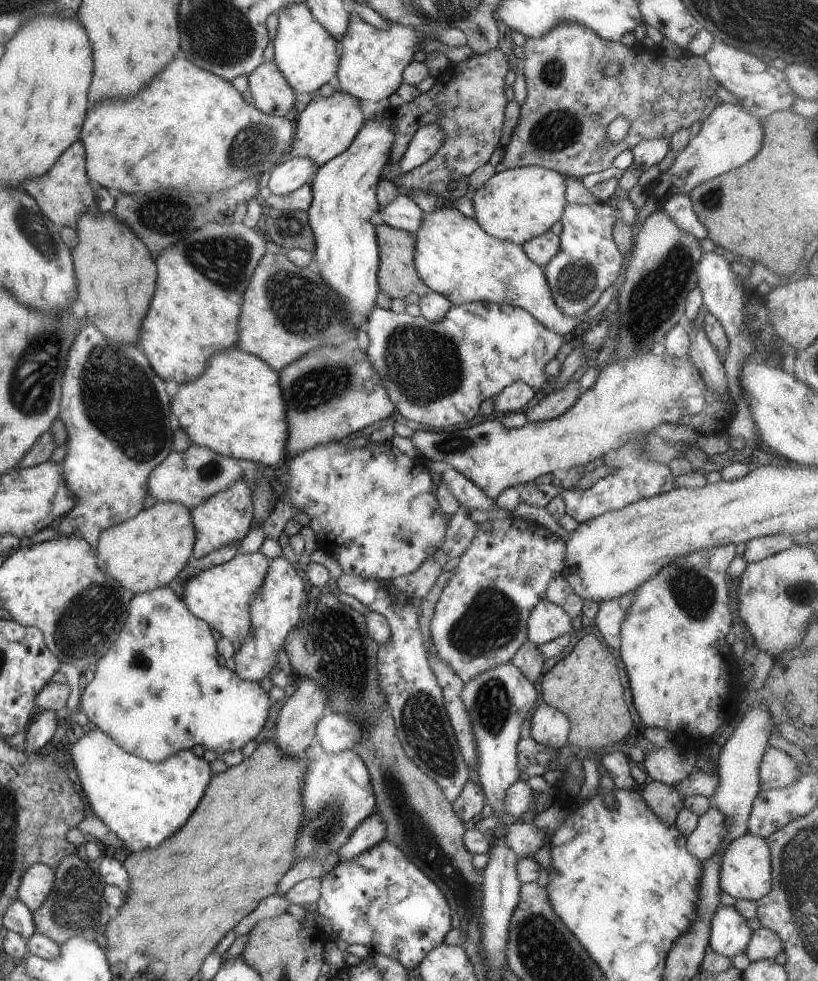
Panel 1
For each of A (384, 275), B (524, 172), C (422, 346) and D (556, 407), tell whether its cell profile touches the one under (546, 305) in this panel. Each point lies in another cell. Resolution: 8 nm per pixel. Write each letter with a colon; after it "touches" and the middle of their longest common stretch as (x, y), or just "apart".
A: touches (413, 265)
B: touches (493, 237)
C: touches (512, 306)
D: apart

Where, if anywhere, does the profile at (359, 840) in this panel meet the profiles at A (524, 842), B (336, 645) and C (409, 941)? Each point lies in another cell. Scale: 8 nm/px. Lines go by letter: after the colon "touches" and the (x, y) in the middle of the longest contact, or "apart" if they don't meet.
A: apart
B: touches (382, 823)
C: touches (361, 851)

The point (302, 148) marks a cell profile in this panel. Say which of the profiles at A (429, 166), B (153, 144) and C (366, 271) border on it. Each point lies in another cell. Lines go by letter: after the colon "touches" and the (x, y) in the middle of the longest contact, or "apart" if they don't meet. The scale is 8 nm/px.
A: apart
B: touches (290, 138)
C: touches (343, 149)

